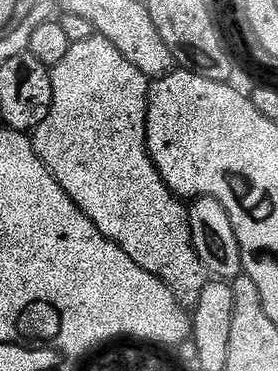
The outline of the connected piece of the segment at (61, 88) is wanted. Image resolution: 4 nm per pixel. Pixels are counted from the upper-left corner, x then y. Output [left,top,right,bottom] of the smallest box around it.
[33,36,209,306]

